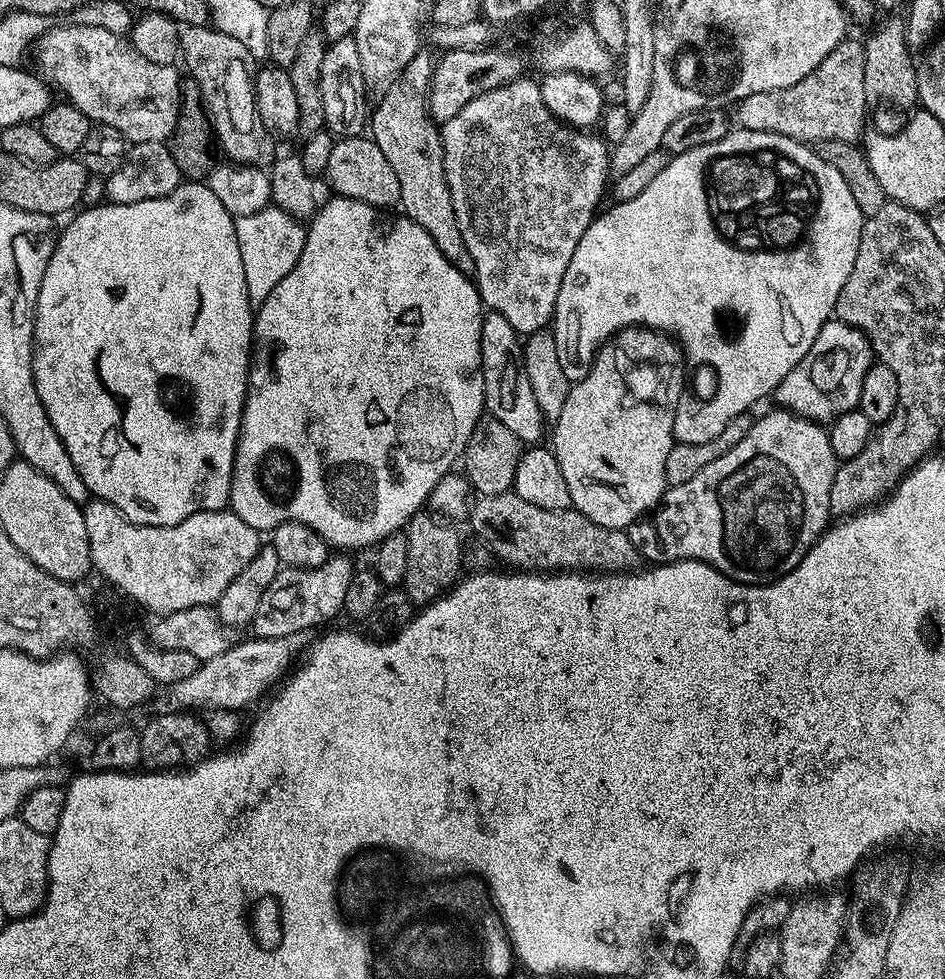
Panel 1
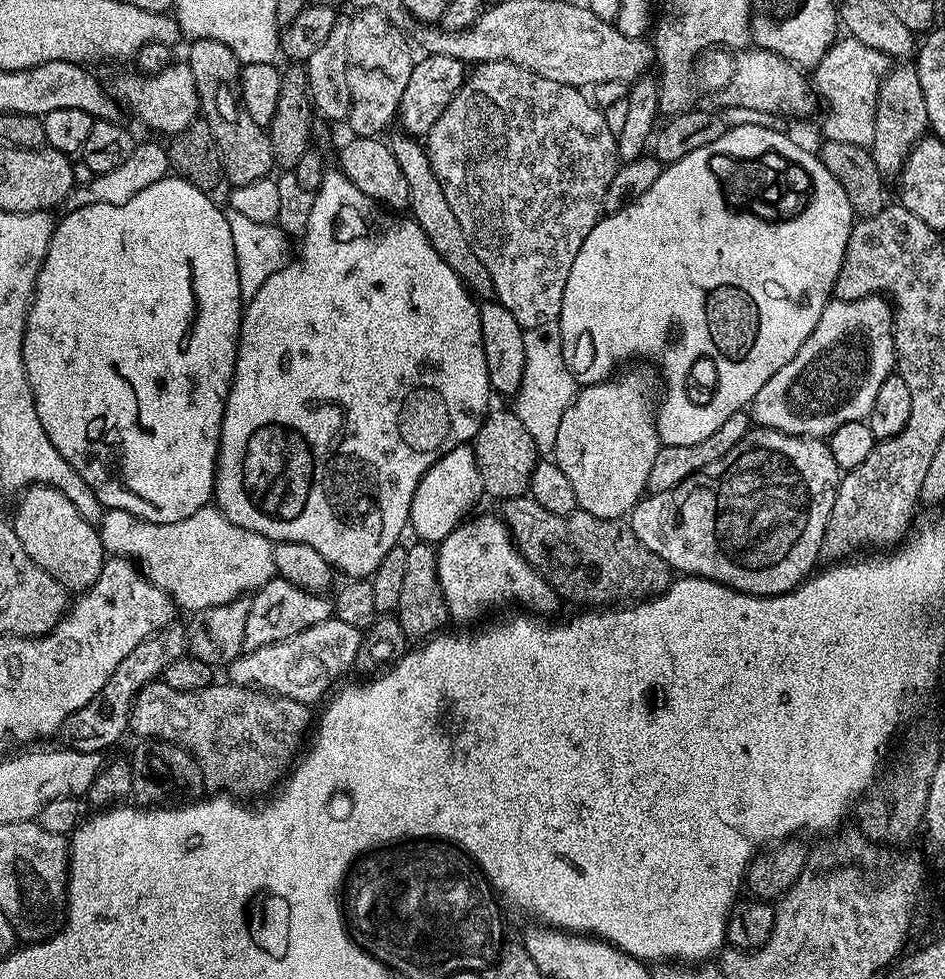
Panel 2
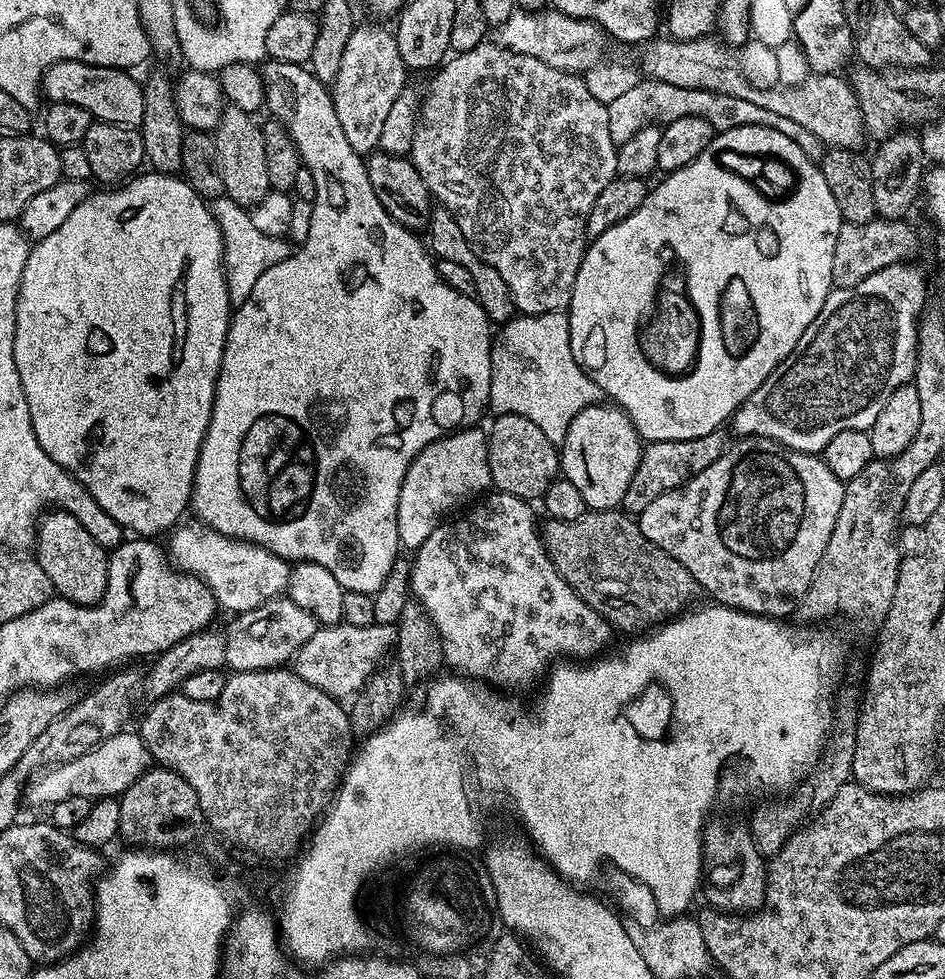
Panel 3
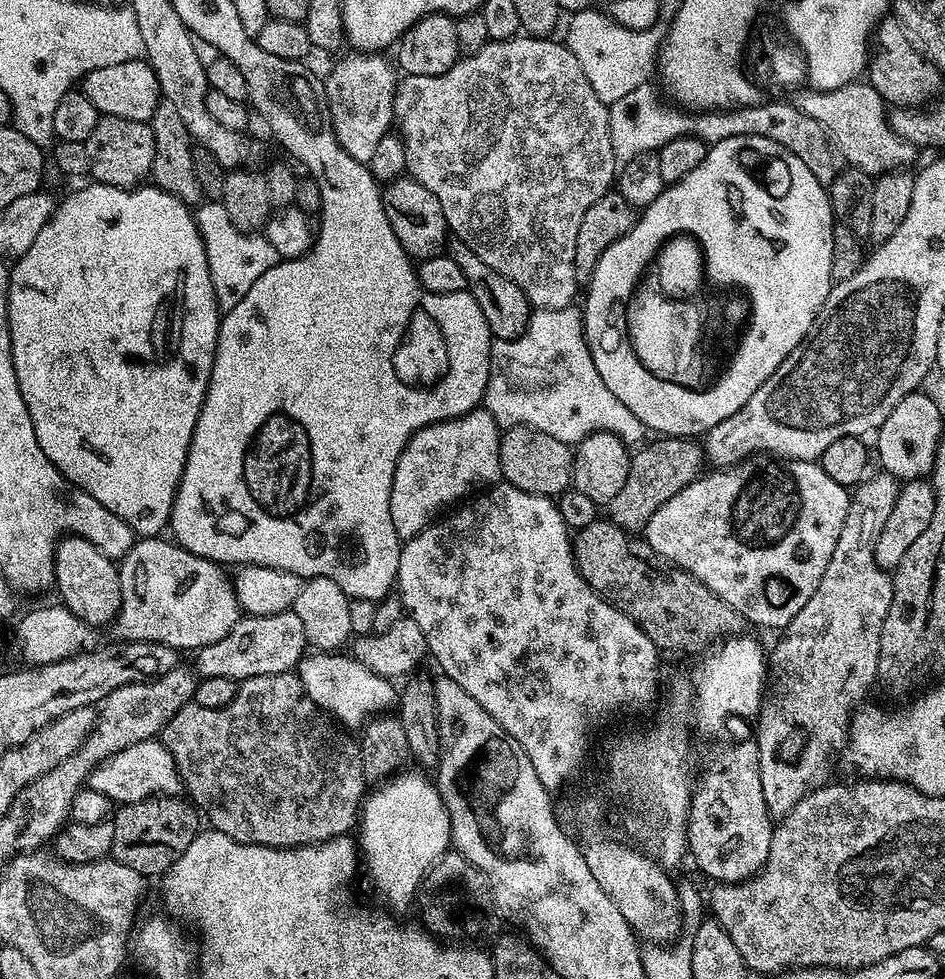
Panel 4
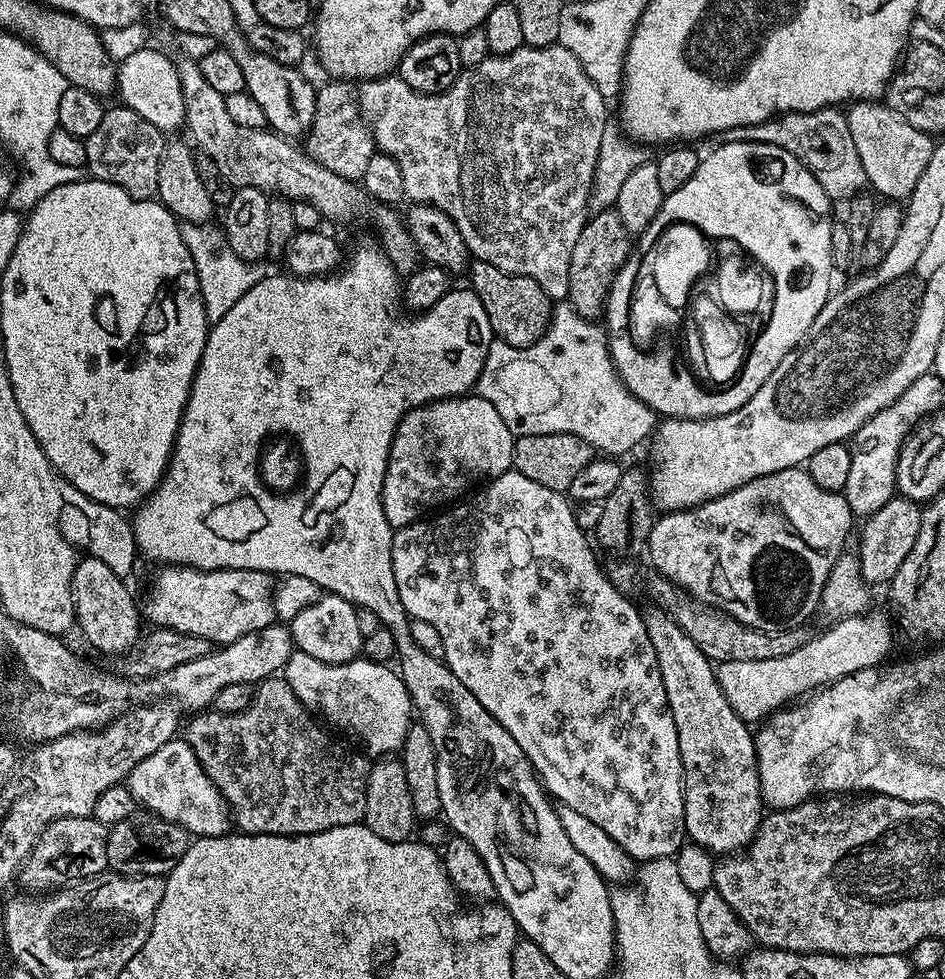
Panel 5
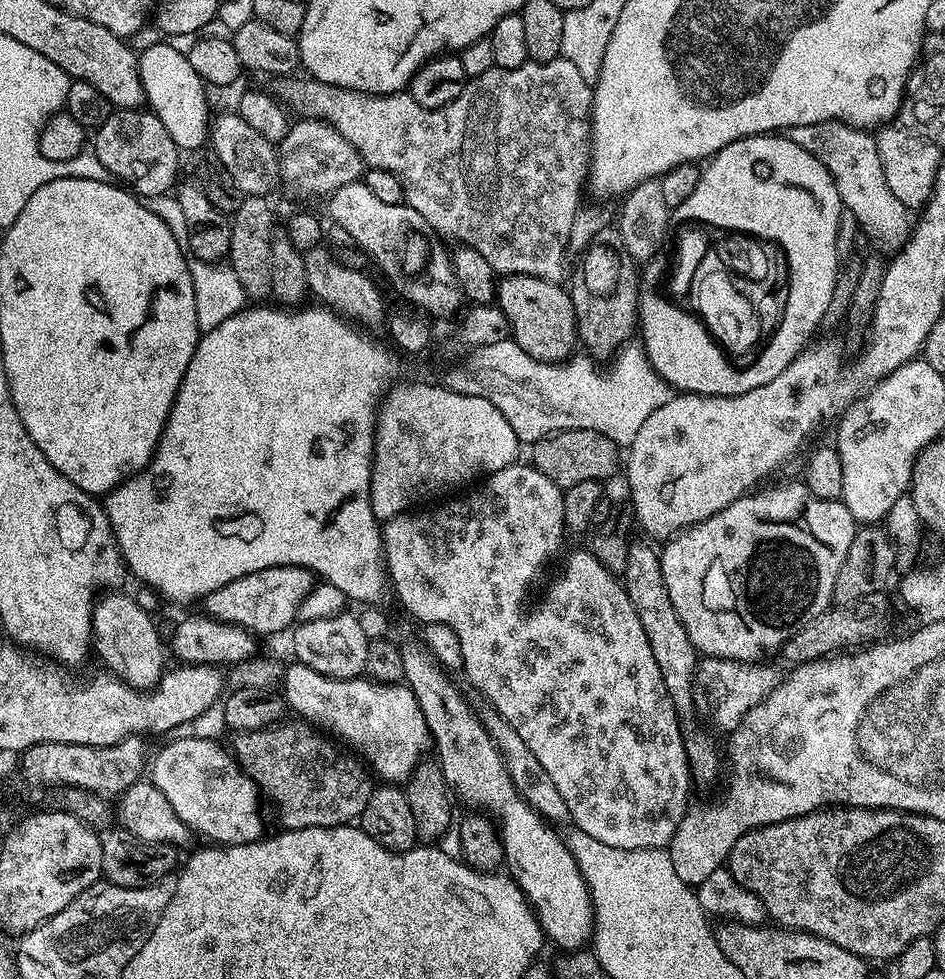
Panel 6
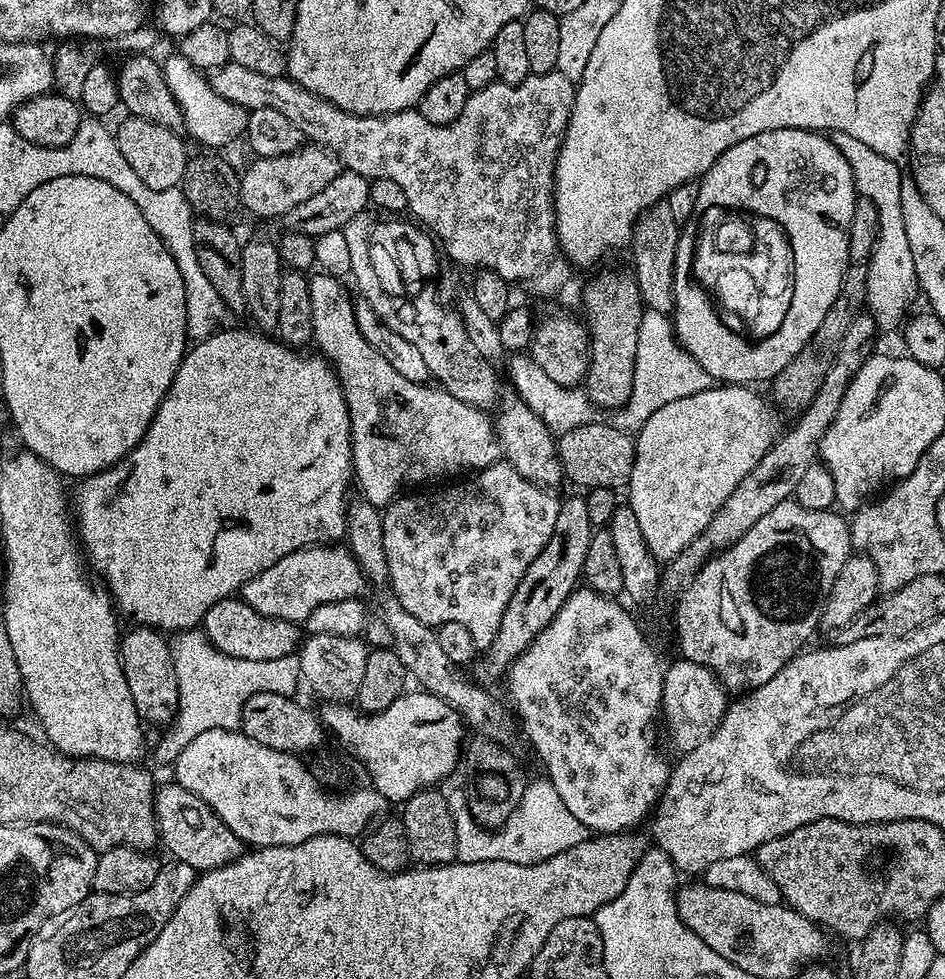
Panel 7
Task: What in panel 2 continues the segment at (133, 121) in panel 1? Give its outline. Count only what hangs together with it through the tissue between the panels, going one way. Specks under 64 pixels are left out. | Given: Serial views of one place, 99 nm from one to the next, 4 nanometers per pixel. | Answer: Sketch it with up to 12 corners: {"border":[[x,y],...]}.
{"border":[[187,62],[117,78],[117,101],[146,127],[175,134],[197,123]]}

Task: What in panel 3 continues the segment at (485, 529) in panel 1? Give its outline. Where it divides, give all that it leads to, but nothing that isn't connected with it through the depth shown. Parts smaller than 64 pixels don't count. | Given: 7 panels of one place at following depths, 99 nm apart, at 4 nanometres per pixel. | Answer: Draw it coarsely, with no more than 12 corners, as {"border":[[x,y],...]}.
{"border":[[623,510],[542,524],[558,574],[613,629],[688,611],[700,583]]}

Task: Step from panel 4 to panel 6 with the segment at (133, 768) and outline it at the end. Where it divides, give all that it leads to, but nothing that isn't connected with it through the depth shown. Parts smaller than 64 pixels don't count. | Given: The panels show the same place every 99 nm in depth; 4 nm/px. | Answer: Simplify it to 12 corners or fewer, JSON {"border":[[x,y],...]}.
{"border":[[172,738],[154,787],[205,841],[265,835],[262,793],[212,738]]}

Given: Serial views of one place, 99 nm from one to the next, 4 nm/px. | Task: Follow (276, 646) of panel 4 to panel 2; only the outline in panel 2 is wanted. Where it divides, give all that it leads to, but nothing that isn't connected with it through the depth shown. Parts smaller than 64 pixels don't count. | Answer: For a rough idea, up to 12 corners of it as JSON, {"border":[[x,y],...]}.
{"border":[[274,578],[257,588],[248,650],[334,616],[327,595]]}

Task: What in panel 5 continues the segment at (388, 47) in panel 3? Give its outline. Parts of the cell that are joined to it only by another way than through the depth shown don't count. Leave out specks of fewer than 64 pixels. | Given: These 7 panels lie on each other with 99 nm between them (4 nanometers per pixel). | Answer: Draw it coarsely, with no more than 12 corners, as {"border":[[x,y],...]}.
{"border":[[316,88],[306,151],[359,182],[378,149],[356,88]]}

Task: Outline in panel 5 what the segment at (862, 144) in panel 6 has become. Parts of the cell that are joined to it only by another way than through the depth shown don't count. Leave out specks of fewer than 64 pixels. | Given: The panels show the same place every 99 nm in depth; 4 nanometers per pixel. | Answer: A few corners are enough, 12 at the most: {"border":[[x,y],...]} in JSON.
{"border":[[836,106],[722,130],[730,142],[794,154],[847,202],[869,187]]}

